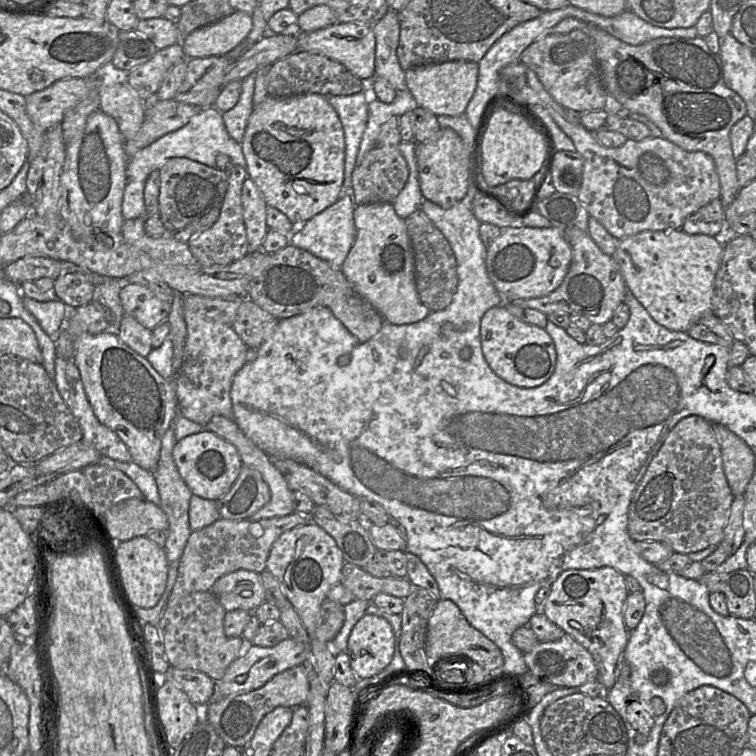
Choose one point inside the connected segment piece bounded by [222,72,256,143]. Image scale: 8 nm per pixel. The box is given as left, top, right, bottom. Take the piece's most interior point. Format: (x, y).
(236, 119)

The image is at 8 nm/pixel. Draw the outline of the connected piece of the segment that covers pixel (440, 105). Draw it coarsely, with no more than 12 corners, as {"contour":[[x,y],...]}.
{"contour":[[447,61],[405,71],[419,107],[465,114],[478,63]]}

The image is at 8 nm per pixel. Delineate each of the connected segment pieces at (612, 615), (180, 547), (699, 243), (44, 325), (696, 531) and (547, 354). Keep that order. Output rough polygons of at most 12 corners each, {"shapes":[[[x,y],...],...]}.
{"shapes":[[[569,569],[540,608],[615,684],[630,631],[625,576]],[[178,415],[162,438],[154,473],[106,456],[168,518],[164,550],[178,564],[192,533],[193,494],[174,462],[178,441],[204,427]],[[723,234],[618,241],[628,290],[687,332],[713,311]],[[23,296],[26,309],[55,337],[70,308],[58,298],[39,302]],[[713,424],[671,430],[633,493],[629,536],[717,546],[733,498]],[[504,304],[480,325],[484,358],[504,381],[544,384],[556,349]]]}

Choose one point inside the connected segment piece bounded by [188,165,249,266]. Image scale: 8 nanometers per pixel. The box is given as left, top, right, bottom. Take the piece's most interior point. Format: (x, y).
(225, 242)

